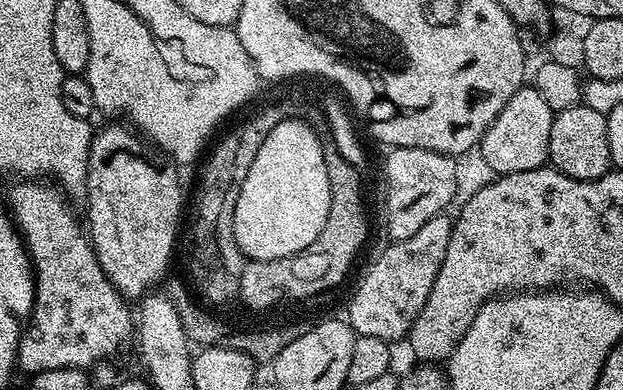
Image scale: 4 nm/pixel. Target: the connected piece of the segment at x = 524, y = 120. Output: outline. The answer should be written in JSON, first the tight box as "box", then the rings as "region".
{"box":[477,86,555,176],"region":[[[522,86],[497,113],[489,129],[477,144],[477,152],[483,163],[496,176],[525,173],[529,169],[544,166],[549,159],[549,129],[553,129],[555,112],[549,109],[534,86]]]}

